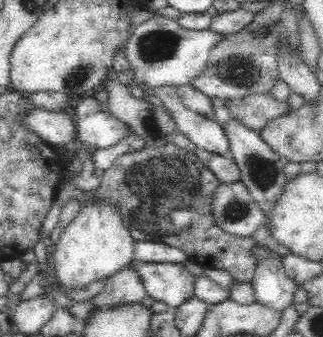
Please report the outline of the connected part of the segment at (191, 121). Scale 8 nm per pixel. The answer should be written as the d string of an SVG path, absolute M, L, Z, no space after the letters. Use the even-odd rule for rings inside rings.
M163 86L151 93L159 98L163 107L176 123L177 132L185 135L197 148L231 157L229 140L221 126L213 119L188 110L180 100L176 88Z

